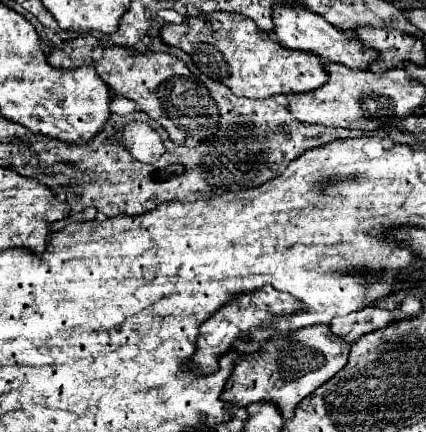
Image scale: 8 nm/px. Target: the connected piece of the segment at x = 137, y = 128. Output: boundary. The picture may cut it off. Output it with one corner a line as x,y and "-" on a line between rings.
130,123
122,127
118,137
142,163
156,163
158,157
164,153
160,135
146,123

